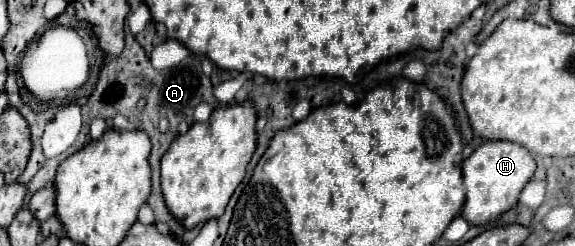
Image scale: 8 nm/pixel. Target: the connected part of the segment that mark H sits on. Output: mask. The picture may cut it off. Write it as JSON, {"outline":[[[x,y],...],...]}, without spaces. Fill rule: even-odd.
{"outline":[[[502,140],[482,142],[464,160],[464,166],[462,166],[462,176],[464,176],[464,184],[466,184],[466,204],[460,212],[462,218],[474,226],[494,222],[500,214],[504,214],[516,206],[518,196],[520,196],[524,184],[534,176],[534,170],[536,170],[534,156],[520,144],[502,142]]]}

